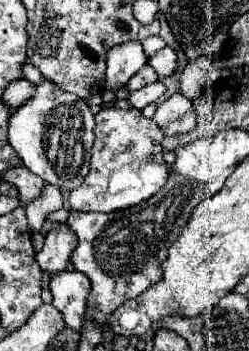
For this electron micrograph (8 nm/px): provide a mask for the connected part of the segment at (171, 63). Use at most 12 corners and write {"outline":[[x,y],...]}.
{"outline":[[164,47],[148,61],[160,77],[178,67],[176,51]]}

